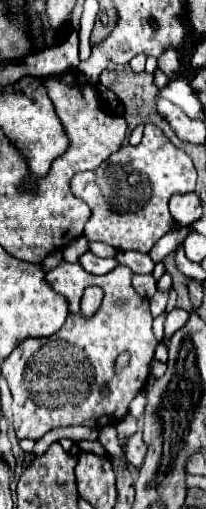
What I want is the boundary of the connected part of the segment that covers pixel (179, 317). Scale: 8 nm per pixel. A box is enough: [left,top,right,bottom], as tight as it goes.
[165,307,189,339]

